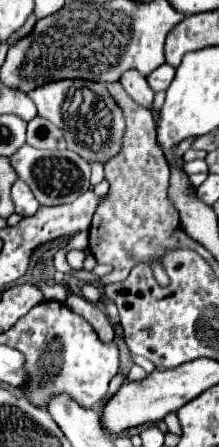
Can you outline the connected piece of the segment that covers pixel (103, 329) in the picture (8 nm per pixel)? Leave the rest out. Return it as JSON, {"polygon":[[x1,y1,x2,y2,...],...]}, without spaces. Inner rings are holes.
{"polygon":[[72,294,72,296,66,300,66,306,72,308,76,314,84,316,84,318,92,324,92,328,96,330,96,334,98,334,104,342,112,342,112,340,114,340,114,326,110,324,108,316,106,316,100,308,96,308,92,302,84,300,82,296]]}

